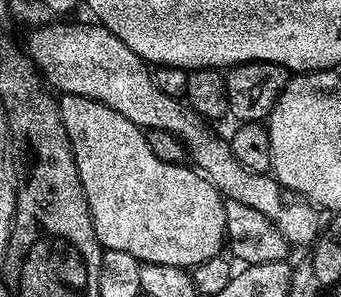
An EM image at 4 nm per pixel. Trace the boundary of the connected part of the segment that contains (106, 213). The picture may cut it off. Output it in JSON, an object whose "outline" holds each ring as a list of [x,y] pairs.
{"outline":[[[81,96],[59,97],[62,126],[66,126],[72,144],[74,162],[90,206],[96,239],[104,250],[122,250],[134,254],[141,264],[178,266],[189,270],[221,255],[226,244],[225,199],[206,177],[183,163],[167,164],[150,150],[148,137],[130,118],[122,118],[118,110],[102,106],[102,102]]]}

